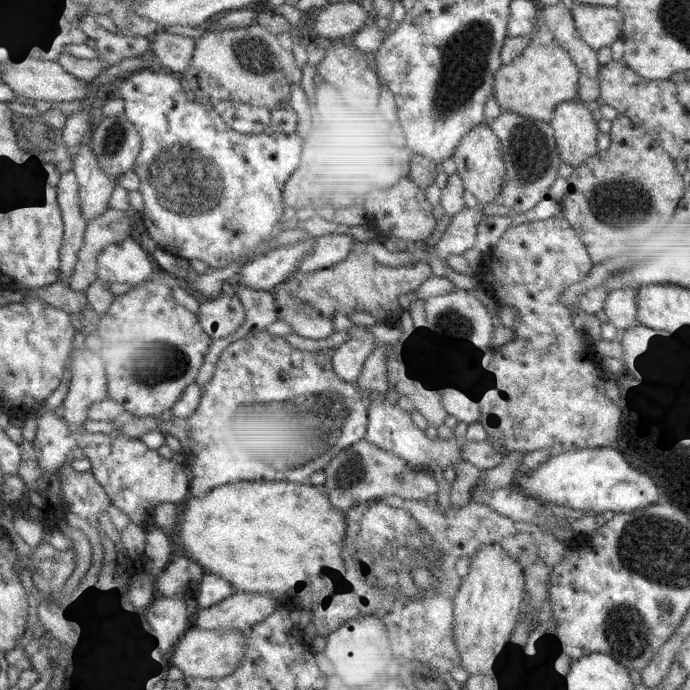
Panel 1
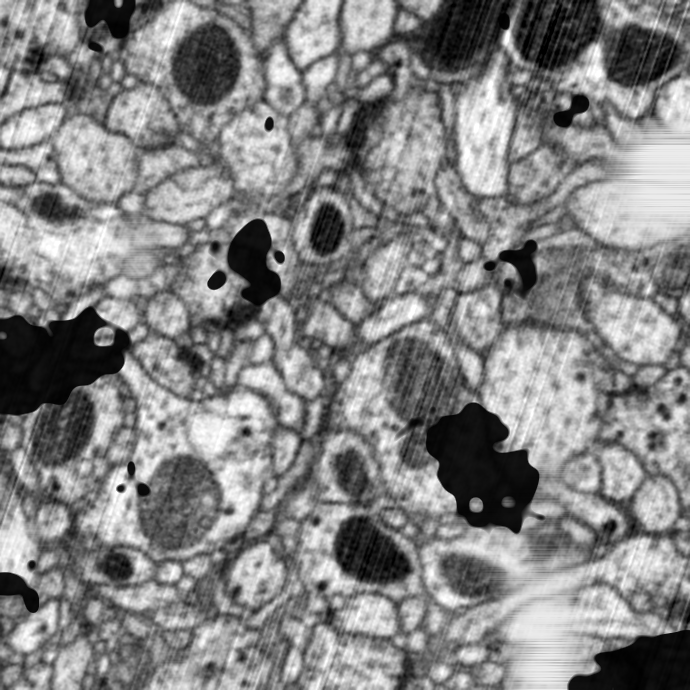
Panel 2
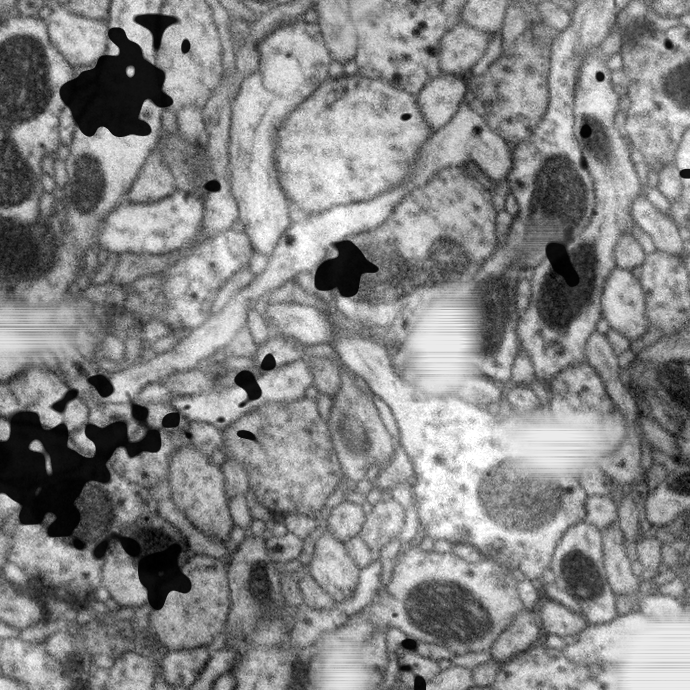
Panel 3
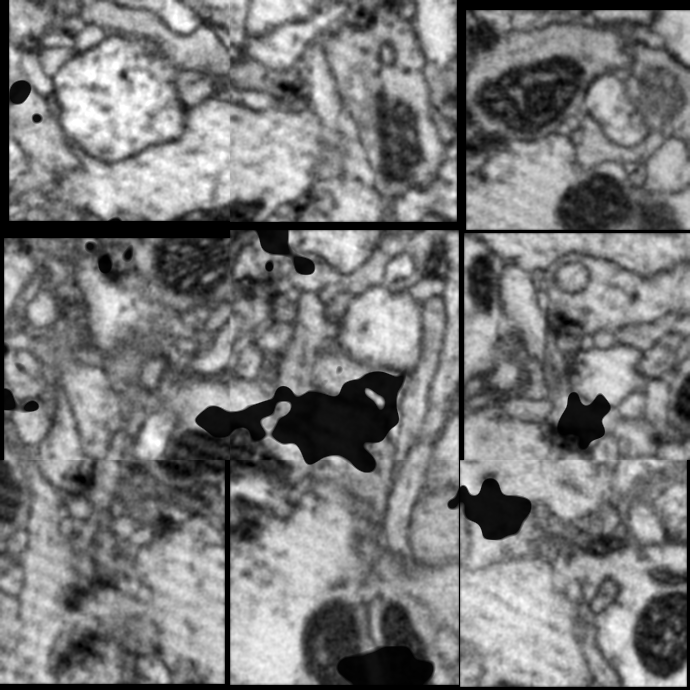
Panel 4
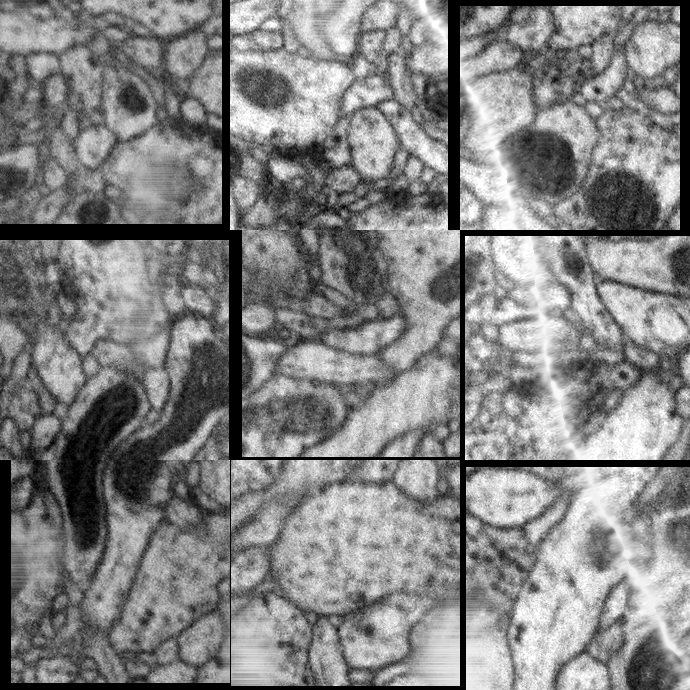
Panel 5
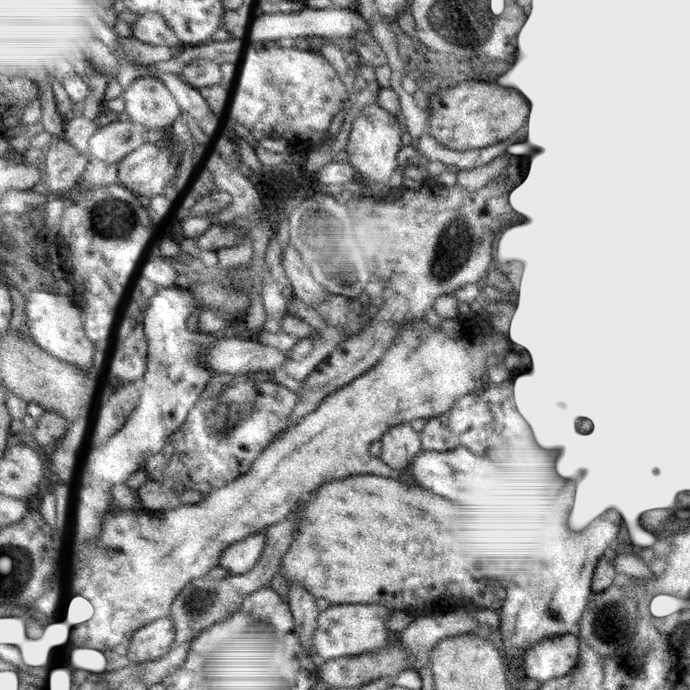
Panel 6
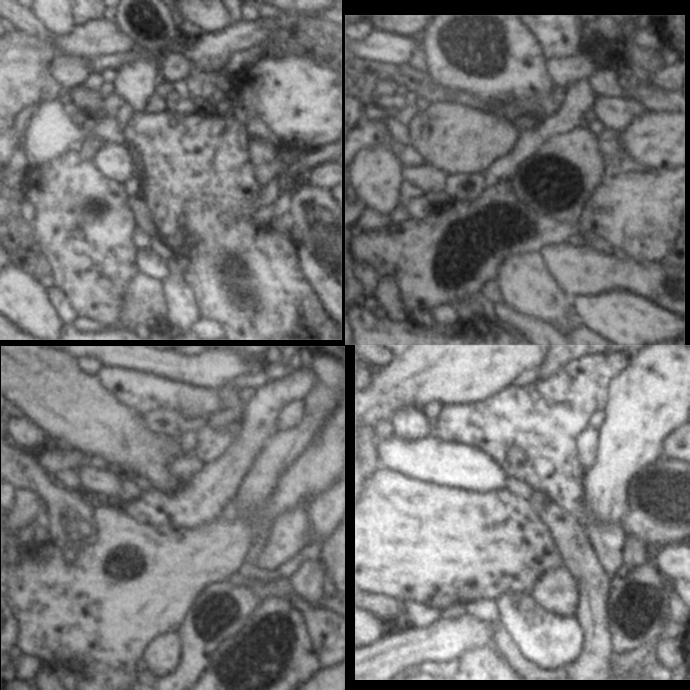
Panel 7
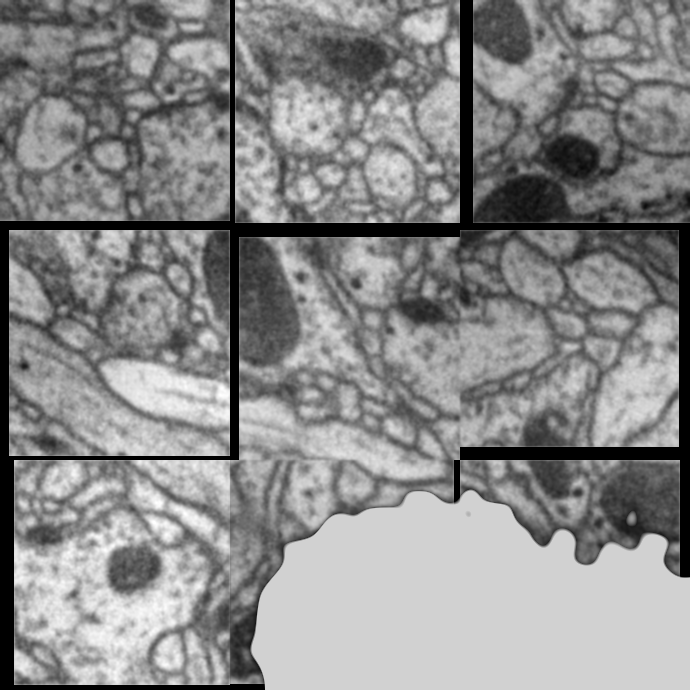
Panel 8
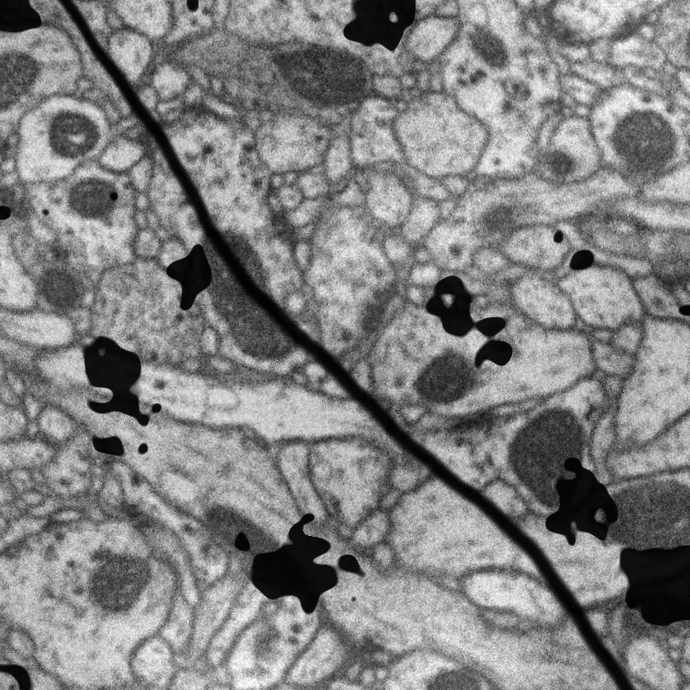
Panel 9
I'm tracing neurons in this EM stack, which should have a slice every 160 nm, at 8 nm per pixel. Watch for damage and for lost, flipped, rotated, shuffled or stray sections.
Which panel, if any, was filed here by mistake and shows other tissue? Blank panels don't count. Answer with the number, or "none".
4

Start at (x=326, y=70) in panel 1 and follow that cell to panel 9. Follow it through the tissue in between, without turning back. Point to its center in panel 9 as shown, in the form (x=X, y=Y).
(x=389, y=201)

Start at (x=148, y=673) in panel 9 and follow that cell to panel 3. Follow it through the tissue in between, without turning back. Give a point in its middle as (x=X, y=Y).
(x=462, y=47)

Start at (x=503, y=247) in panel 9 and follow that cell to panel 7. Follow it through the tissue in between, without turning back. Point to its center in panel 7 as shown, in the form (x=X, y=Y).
(x=580, y=270)

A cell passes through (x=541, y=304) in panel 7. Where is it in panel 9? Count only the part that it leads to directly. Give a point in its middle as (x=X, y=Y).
(x=545, y=303)

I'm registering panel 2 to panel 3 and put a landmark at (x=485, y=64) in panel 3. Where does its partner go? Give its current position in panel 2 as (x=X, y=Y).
(x=610, y=513)

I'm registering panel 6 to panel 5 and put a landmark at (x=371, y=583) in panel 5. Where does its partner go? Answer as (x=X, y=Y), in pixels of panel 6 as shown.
(x=358, y=577)

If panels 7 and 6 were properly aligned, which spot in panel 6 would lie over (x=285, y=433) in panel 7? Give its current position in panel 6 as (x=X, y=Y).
(x=268, y=427)

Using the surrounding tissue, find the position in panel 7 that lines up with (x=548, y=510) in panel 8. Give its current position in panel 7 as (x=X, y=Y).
(x=567, y=502)

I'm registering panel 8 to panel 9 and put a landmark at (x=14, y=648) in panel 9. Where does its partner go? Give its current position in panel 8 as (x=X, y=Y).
(x=22, y=646)

